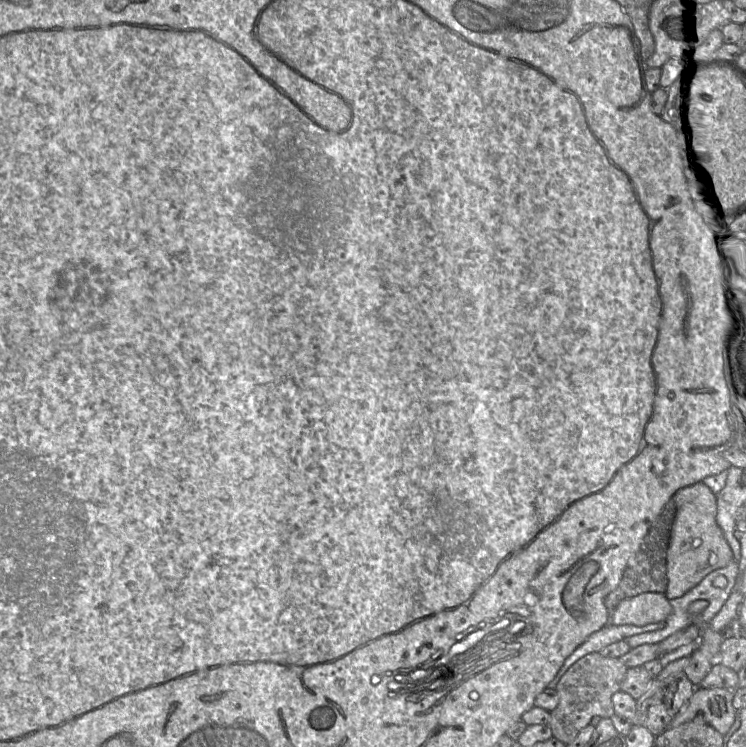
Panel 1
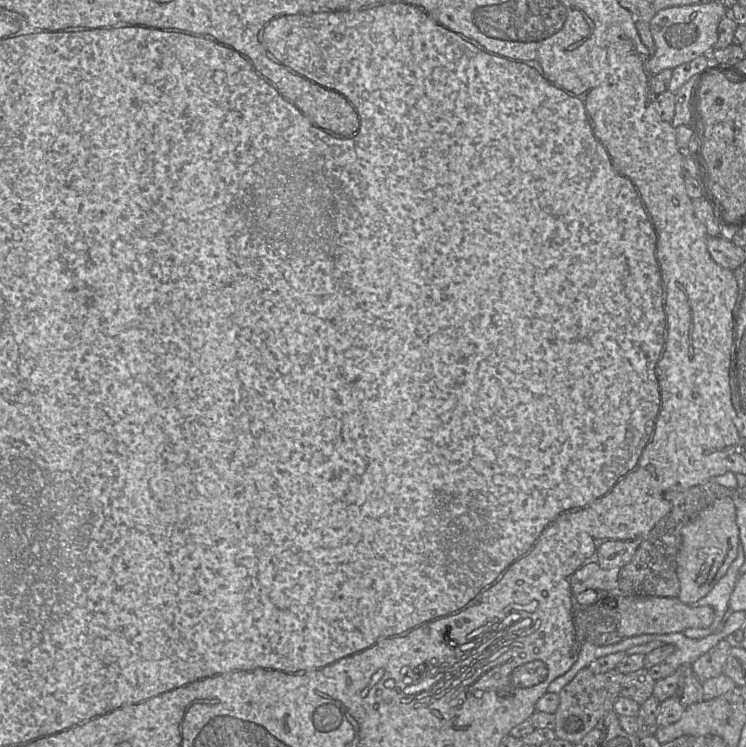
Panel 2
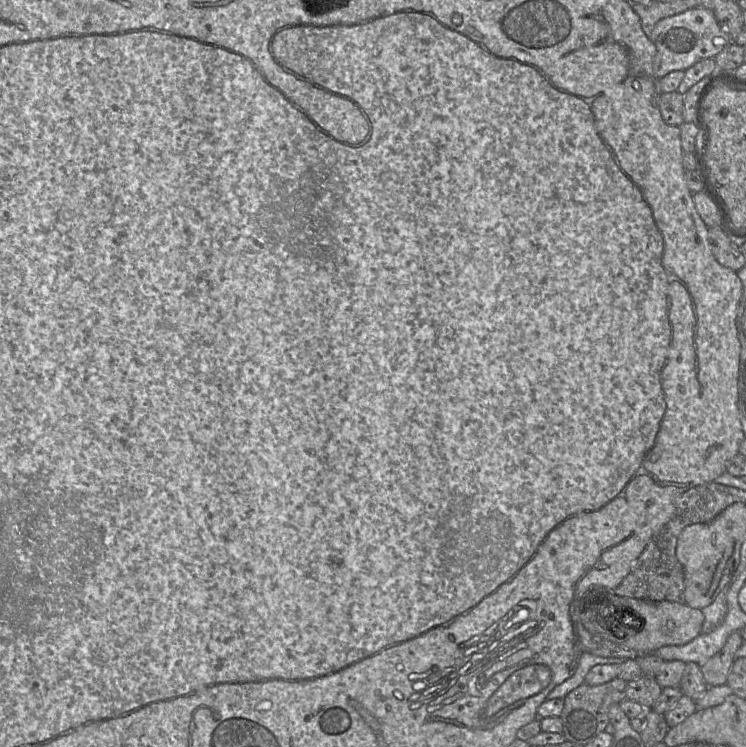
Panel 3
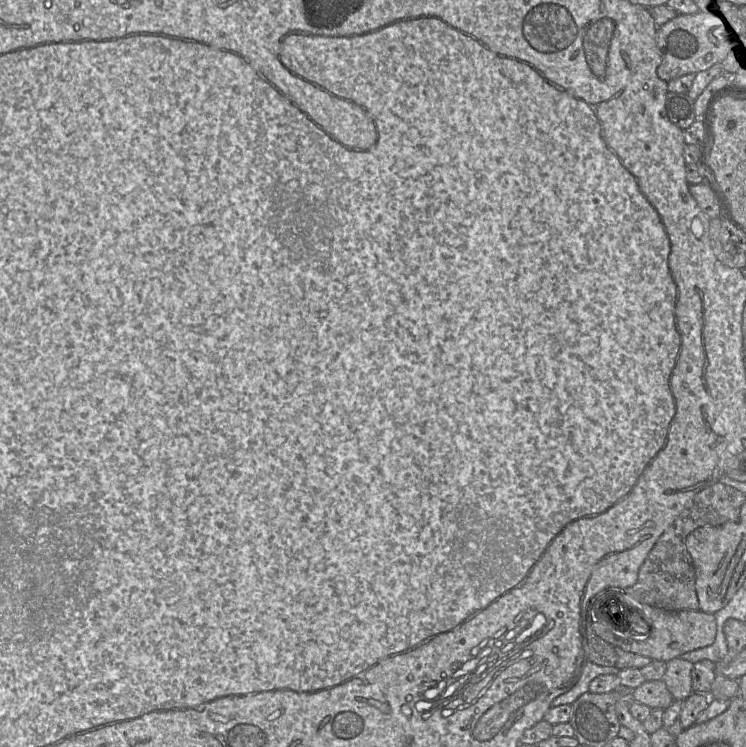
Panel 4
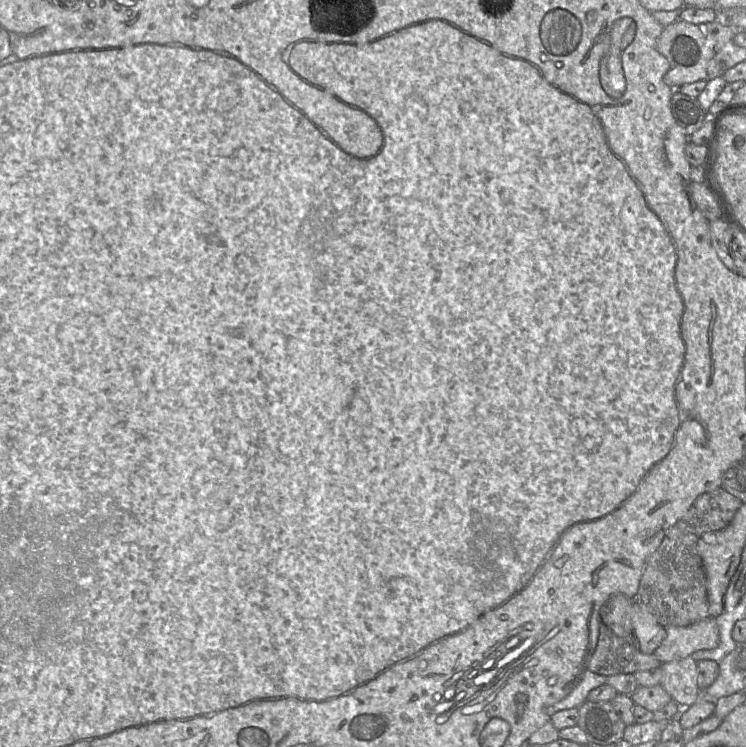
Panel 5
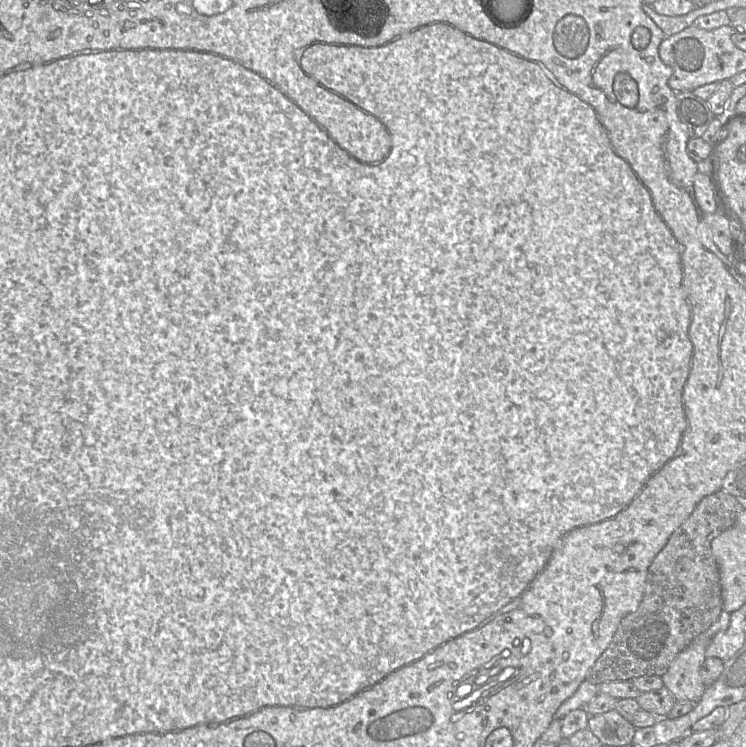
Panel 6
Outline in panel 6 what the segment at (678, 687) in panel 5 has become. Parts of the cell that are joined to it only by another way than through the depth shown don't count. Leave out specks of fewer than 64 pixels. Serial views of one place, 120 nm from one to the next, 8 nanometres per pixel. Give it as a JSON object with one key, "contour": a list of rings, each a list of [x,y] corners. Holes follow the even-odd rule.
{"contour":[[[723,610],[717,621],[681,651],[662,674],[664,686],[676,701],[696,704],[701,699],[706,688],[700,677],[705,650],[716,633],[727,630],[730,614]]]}

